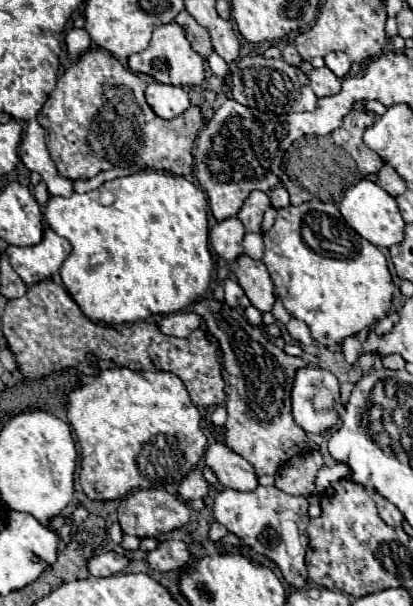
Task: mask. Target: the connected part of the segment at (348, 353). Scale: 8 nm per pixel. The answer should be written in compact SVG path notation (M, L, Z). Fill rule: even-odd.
M348 337L342 341L342 347L344 347L344 357L346 357L346 363L348 365L356 365L358 357L360 357L360 347L362 347L362 341L358 337Z

